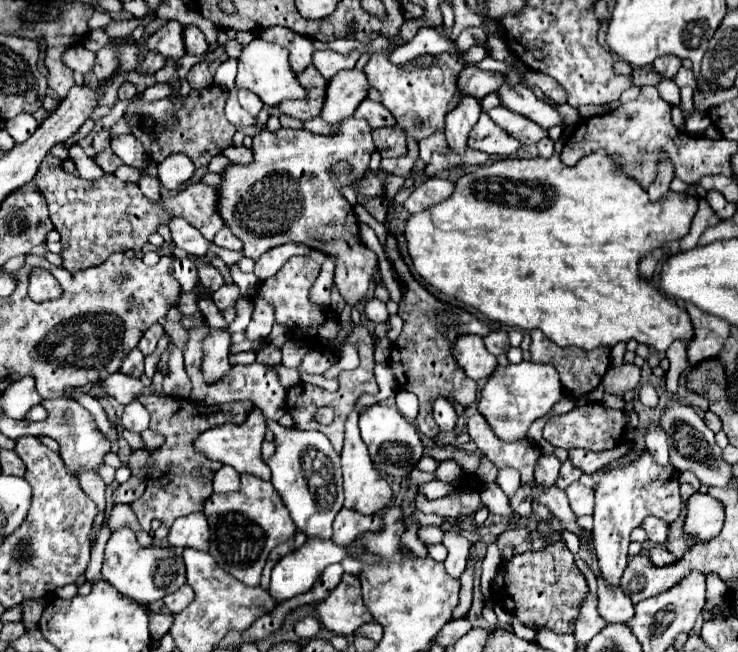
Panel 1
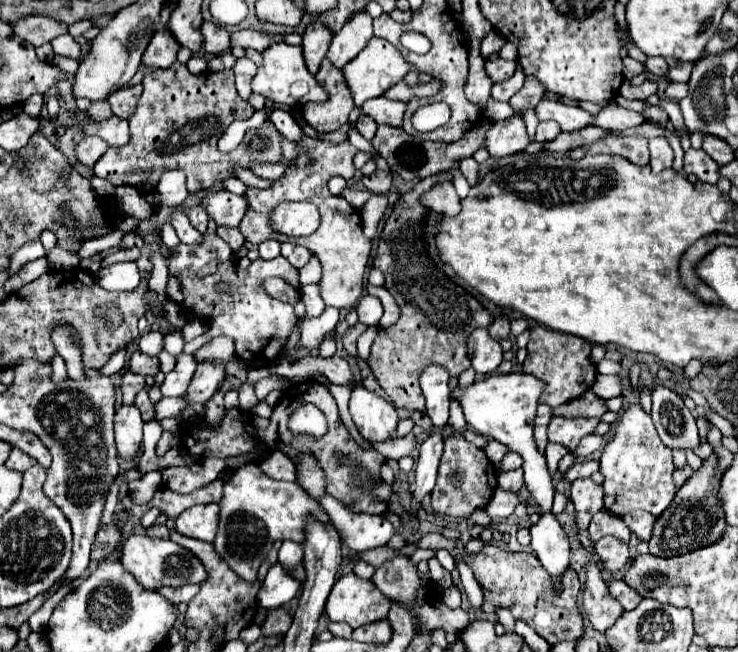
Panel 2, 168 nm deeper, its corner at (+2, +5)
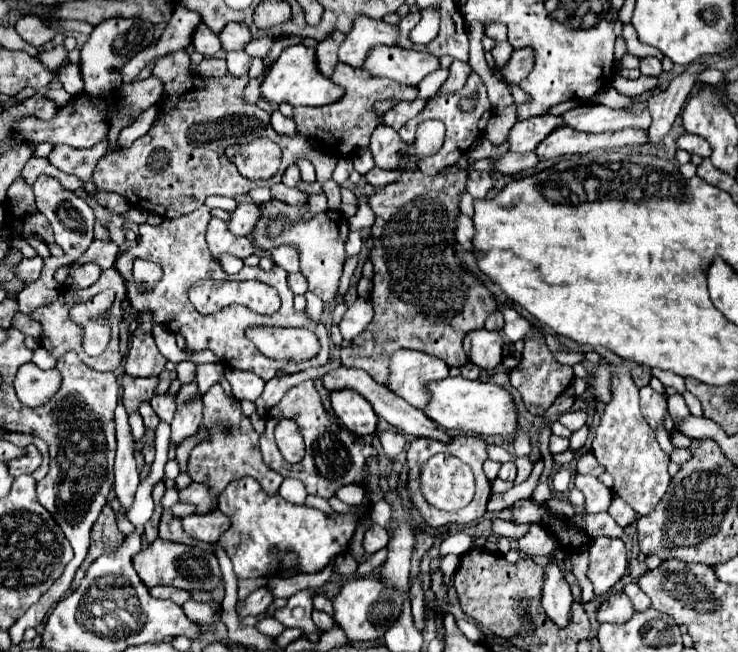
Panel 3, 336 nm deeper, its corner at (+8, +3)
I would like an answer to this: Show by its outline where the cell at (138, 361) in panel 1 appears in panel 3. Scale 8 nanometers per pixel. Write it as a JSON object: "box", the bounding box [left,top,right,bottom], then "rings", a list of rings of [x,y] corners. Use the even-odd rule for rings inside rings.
{"box":[126,329,164,377],"rings":[[[142,329],[134,331],[134,341],[126,355],[126,373],[132,377],[156,377],[164,371],[164,357],[156,349],[152,335],[144,333]]]}

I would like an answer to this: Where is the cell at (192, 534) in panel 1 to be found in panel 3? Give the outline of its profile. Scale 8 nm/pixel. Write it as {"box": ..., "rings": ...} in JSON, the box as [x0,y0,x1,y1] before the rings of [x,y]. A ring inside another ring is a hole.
{"box":[182,509,228,543],"rings":[[[218,509],[206,515],[188,515],[182,519],[182,529],[184,533],[188,533],[190,537],[198,541],[216,543],[220,533],[228,529],[228,517],[224,517],[224,513],[220,513]]]}

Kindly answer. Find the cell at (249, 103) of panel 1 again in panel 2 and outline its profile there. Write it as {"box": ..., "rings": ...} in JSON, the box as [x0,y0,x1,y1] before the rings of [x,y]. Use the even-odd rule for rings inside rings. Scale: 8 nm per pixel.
{"box":[234,57,258,99],"rings":[[[246,57],[238,59],[236,65],[234,65],[236,89],[238,89],[238,95],[240,95],[242,99],[248,99],[250,93],[252,93],[250,83],[252,83],[252,79],[254,79],[254,71],[256,71],[256,69],[258,69],[258,67],[254,65],[254,61],[250,61],[250,59],[246,59]]]}

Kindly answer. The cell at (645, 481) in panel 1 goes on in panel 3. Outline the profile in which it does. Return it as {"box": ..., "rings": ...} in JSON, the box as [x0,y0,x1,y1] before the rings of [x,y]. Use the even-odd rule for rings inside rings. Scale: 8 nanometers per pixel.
{"box":[592,365,670,515],"rings":[[[614,365],[614,377],[612,377],[612,403],[606,405],[606,411],[602,415],[602,421],[596,429],[596,437],[592,441],[592,451],[600,465],[614,477],[612,497],[624,499],[638,515],[650,513],[656,503],[664,497],[670,475],[668,475],[668,463],[670,457],[660,449],[654,431],[644,421],[638,405],[638,389],[630,377],[630,371],[624,367]]]}

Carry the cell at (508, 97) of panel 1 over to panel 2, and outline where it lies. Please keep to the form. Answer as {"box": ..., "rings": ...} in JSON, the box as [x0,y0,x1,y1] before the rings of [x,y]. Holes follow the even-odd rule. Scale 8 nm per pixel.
{"box":[536,99,594,133],"rings":[[[542,99],[536,107],[536,115],[540,121],[552,119],[552,121],[560,123],[562,131],[568,131],[568,133],[594,125],[594,115],[590,115],[588,111],[584,111],[578,105],[564,105],[560,101]]]}

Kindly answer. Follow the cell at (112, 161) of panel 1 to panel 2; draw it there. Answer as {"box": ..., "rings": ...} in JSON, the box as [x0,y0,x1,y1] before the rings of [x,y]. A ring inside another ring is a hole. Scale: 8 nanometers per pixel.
{"box":[96,61,280,193],"rings":[[[180,61],[172,63],[166,69],[154,69],[152,73],[148,73],[142,81],[144,85],[144,93],[140,97],[140,101],[136,106],[134,113],[128,118],[131,140],[128,145],[122,147],[110,147],[102,159],[96,163],[96,177],[102,177],[106,181],[110,181],[112,185],[132,185],[132,187],[156,187],[160,181],[160,175],[164,171],[170,169],[182,169],[186,173],[186,187],[190,193],[198,193],[198,191],[208,191],[208,189],[216,189],[220,187],[226,179],[236,177],[236,167],[250,167],[250,161],[254,157],[262,157],[274,151],[274,147],[280,147],[280,133],[276,131],[276,127],[270,123],[270,119],[266,119],[266,123],[262,123],[258,129],[250,129],[246,131],[244,141],[240,143],[240,147],[232,153],[220,153],[216,143],[222,137],[222,133],[226,131],[226,127],[234,121],[234,119],[248,119],[254,115],[254,107],[240,99],[236,87],[234,87],[234,71],[226,69],[226,71],[206,71],[200,75],[192,75],[188,71],[188,67]],[[256,137],[264,137],[268,141],[268,149],[254,153],[248,151],[246,145]]]}

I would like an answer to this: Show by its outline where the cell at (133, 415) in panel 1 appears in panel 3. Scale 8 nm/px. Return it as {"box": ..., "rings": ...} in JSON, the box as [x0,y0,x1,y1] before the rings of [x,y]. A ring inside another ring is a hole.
{"box":[114,405,140,507],"rings":[[[122,405],[116,407],[114,425],[116,425],[116,439],[118,439],[116,463],[114,463],[114,475],[116,475],[114,491],[122,507],[128,507],[132,503],[132,493],[140,483],[140,475],[134,459],[134,437],[128,425],[128,413]]]}

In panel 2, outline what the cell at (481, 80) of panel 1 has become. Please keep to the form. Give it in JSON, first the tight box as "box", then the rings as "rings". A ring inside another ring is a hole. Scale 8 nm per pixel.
{"box":[486,59,516,83],"rings":[[[494,59],[494,61],[486,61],[486,73],[490,75],[490,79],[494,81],[494,83],[498,83],[498,81],[504,81],[504,79],[508,79],[508,77],[512,77],[514,75],[514,71],[516,71],[516,61],[504,61],[504,59]]]}

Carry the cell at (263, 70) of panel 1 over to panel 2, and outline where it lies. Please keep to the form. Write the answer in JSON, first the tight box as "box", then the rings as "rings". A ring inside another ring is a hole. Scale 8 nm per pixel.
{"box":[252,43,328,109],"rings":[[[278,43],[278,45],[272,45],[270,49],[266,49],[262,55],[264,55],[264,65],[258,69],[258,73],[252,81],[254,93],[260,93],[266,99],[270,99],[282,107],[290,107],[290,109],[310,103],[310,101],[328,99],[326,89],[322,85],[318,85],[314,75],[310,75],[310,71],[306,71],[306,63],[302,59],[302,47]]]}

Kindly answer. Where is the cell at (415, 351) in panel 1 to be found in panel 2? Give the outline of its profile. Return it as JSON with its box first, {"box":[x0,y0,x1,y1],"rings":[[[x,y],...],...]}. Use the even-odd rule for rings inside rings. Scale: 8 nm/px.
{"box":[368,171,494,413],"rings":[[[450,171],[426,177],[418,181],[412,191],[400,195],[382,233],[378,235],[378,251],[374,257],[374,267],[380,267],[380,271],[384,273],[384,287],[390,291],[400,307],[400,319],[392,327],[378,327],[378,335],[368,357],[368,367],[394,407],[422,413],[424,399],[418,387],[418,377],[422,369],[430,363],[440,363],[448,369],[450,375],[458,377],[470,367],[466,349],[468,335],[474,329],[488,327],[494,321],[492,313],[478,299],[474,299],[464,287],[450,281],[444,271],[440,271],[440,267],[436,267],[436,263],[428,257],[424,243],[428,207],[420,201],[420,197],[422,193],[444,181],[452,181]]]}

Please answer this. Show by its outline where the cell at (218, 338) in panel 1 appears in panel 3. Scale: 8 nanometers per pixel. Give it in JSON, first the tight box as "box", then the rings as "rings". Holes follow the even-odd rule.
{"box":[170,381,204,445],"rings":[[[196,381],[180,385],[180,391],[176,393],[176,415],[174,421],[170,423],[172,427],[170,441],[180,445],[182,439],[194,435],[200,427],[202,411],[204,411],[204,403],[198,393]]]}

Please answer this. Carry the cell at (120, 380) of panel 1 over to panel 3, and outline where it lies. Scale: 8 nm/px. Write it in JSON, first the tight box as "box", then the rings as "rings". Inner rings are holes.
{"box":[122,375,158,413],"rings":[[[130,375],[122,377],[122,405],[127,413],[138,411],[140,401],[150,401],[154,397],[154,387],[158,383],[158,377],[148,379],[136,379]]]}

